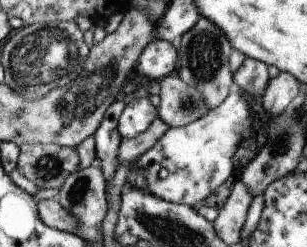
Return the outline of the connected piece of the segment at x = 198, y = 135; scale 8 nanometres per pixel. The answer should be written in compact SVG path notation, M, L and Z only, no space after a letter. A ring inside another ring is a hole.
M236 90L229 96L223 104L216 108L211 108L197 121L171 128L168 134L147 153L140 158L140 163L145 164L145 177L148 181L150 191L162 200L196 207L230 177L233 171L233 156L237 145L248 138L251 132L252 117L248 108L248 103L244 101L243 91Z

